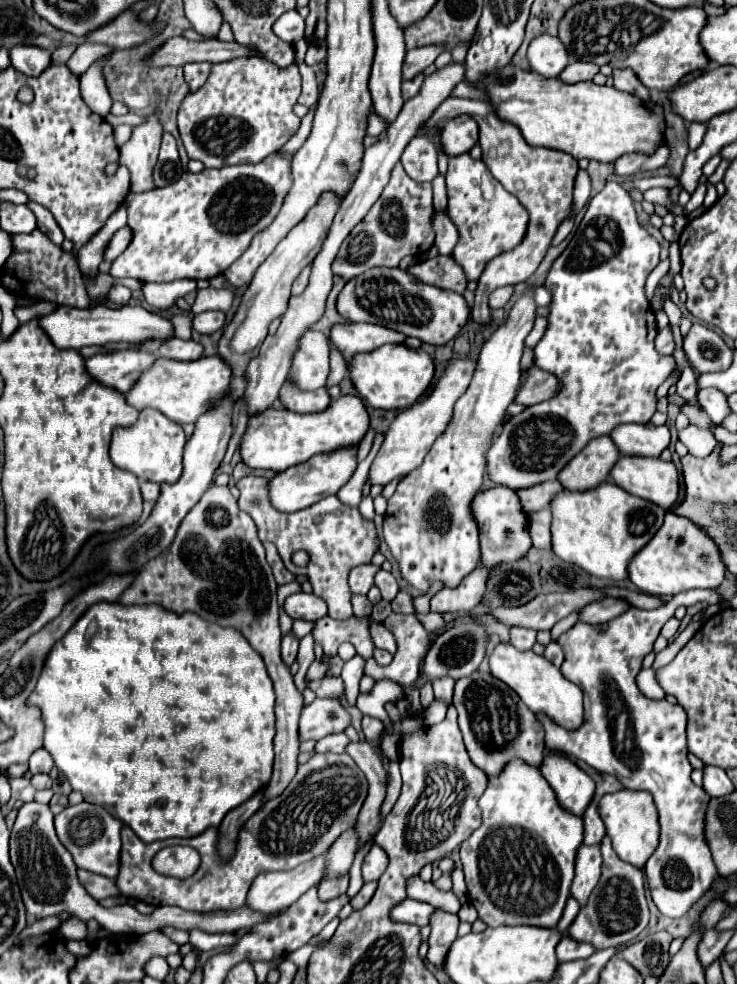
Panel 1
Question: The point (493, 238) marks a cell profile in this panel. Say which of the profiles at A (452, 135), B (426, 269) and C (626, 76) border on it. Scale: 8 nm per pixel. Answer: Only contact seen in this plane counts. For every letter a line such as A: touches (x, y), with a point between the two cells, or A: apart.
A: touches (459, 154)
B: touches (459, 266)
C: apart

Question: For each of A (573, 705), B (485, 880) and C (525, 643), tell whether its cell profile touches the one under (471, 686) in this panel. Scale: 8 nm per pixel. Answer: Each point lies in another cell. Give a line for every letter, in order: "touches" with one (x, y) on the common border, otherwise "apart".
A: touches (513, 690)
B: touches (512, 760)
C: apart

